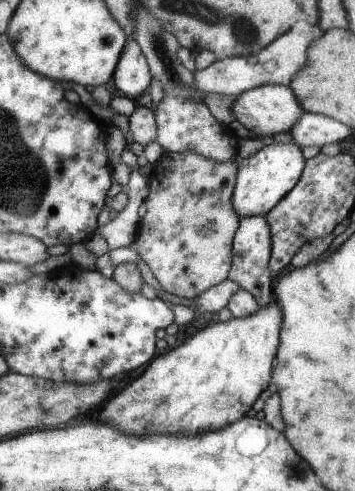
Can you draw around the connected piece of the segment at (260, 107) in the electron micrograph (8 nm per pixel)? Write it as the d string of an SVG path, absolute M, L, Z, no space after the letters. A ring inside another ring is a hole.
M264 84L240 92L231 109L235 119L246 129L254 131L259 138L290 131L304 113L290 85L280 84Z

